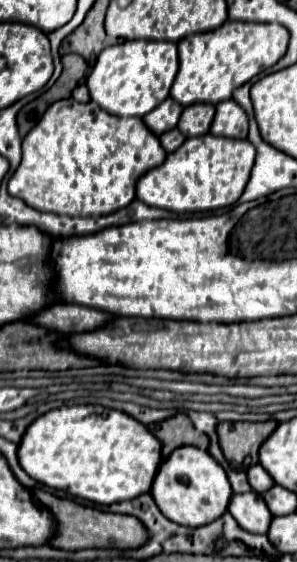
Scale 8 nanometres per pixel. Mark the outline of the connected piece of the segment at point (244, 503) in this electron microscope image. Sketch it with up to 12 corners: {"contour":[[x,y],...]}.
{"contour":[[256,492],[234,494],[228,512],[254,534],[268,534],[272,512]]}

